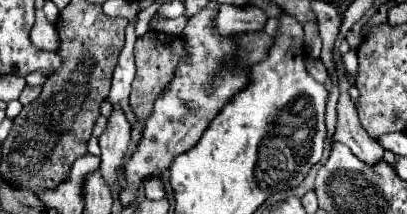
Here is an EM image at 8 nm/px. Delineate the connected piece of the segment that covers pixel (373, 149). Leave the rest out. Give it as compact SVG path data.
M337 66L337 70L339 70L339 90L341 90L341 98L339 98L339 106L337 106L337 114L339 114L337 132L335 132L333 140L349 146L351 152L361 162L365 162L369 166L375 166L375 164L381 162L385 150L375 140L371 140L367 136L367 132L363 130L363 126L359 124L357 110L355 110L355 106L353 106L349 94L347 94L349 84L345 80L345 74L343 74L341 66Z

